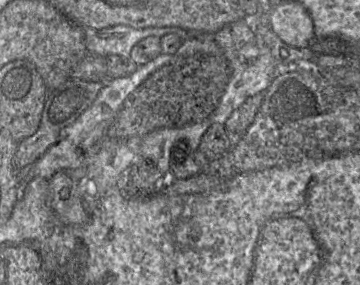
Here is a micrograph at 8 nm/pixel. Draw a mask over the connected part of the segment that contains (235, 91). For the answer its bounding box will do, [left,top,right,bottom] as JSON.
[205,38,278,130]

